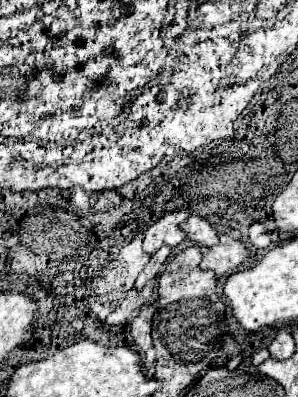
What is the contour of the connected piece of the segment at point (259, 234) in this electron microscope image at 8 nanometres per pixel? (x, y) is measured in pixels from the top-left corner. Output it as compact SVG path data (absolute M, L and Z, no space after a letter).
M260 222L252 224L252 226L250 226L250 238L248 238L248 240L250 240L250 244L256 246L256 248L268 248L270 238L268 238L266 226L260 224Z

